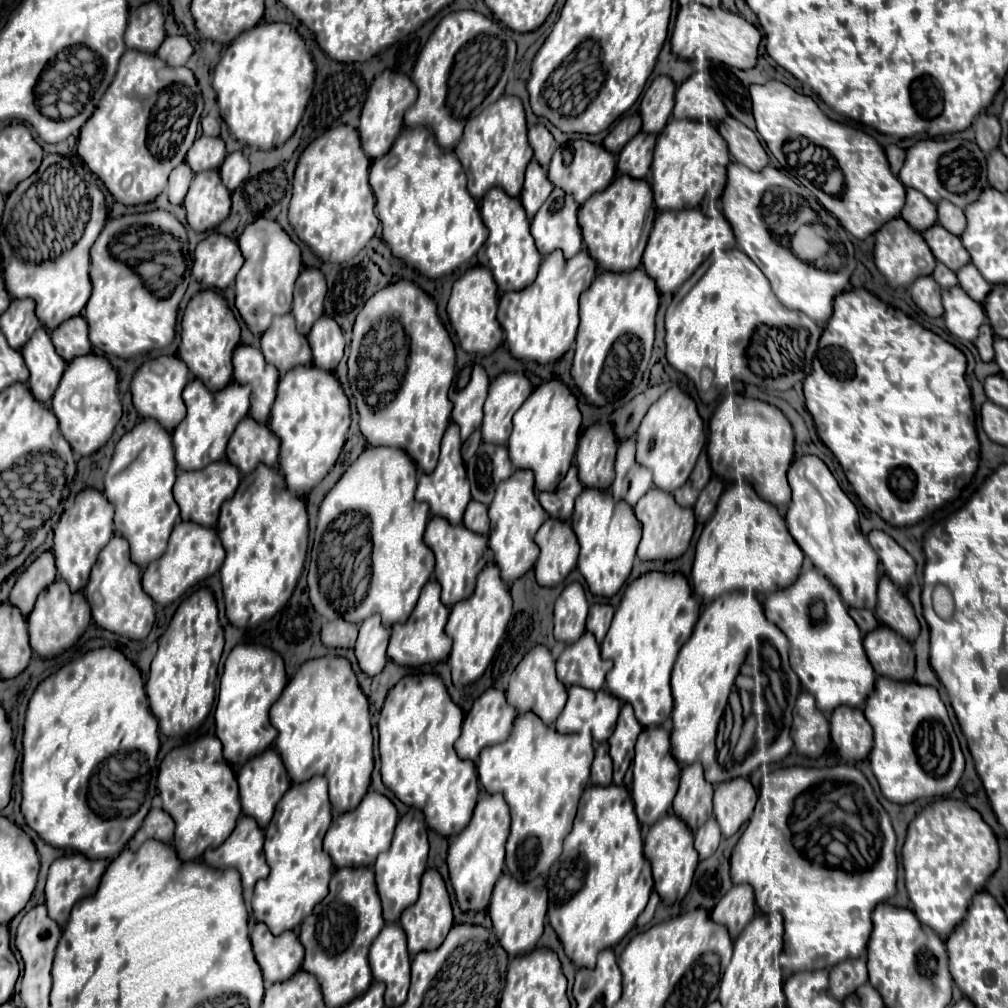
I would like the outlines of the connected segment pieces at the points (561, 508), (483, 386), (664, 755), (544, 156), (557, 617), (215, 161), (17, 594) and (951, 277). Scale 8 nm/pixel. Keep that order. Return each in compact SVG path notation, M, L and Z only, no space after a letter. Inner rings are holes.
M572 466L572 470L568 470L564 480L558 484L558 490L552 494L540 492L538 500L550 518L556 518L560 522L568 522L574 512L574 502L582 494L582 490L584 490L584 486L578 480L576 466Z
M474 364L466 386L452 386L450 390L450 398L454 404L452 420L460 426L462 440L468 440L468 436L482 424L482 406L488 396L488 386L490 380L484 368L480 364Z
M648 726L642 730L636 742L634 756L634 780L632 780L632 802L642 826L656 824L664 814L670 812L672 800L678 790L680 766L670 756L670 732L662 726Z
M538 124L538 126L530 126L528 140L530 140L530 146L534 150L534 160L542 168L548 168L548 164L552 160L552 154L558 148L558 142L554 140L554 136L542 124Z
M580 584L564 588L554 606L554 638L566 646L574 644L584 634L588 602Z
M202 136L192 144L192 150L188 152L188 166L192 172L204 172L204 170L218 170L226 158L226 146L220 138L208 138Z
M44 552L16 580L16 584L10 592L12 606L16 606L24 616L28 616L34 608L34 602L36 602L38 594L42 590L46 590L54 580L56 580L54 556L52 556L52 552Z
M936 264L936 270L934 270L934 274L932 274L932 278L938 282L938 286L940 288L944 288L944 290L950 290L950 288L954 288L954 286L958 286L958 278L956 278L956 274L952 274L952 270L948 270L944 264Z

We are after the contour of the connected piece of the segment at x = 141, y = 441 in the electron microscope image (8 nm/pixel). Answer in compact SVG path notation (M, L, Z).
M142 420L116 444L114 458L104 478L104 496L114 506L116 532L130 542L132 562L142 570L166 552L168 538L178 522L180 510L172 494L174 482L176 460L170 434L156 420Z

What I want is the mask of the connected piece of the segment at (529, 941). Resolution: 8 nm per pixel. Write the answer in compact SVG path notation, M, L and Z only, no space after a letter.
M502 874L502 878L496 884L496 890L492 894L488 914L494 924L494 934L498 936L500 944L510 954L510 958L528 954L534 950L538 938L544 932L546 910L548 910L548 890L546 890L546 884L542 878L536 878L528 884L520 884L510 874Z

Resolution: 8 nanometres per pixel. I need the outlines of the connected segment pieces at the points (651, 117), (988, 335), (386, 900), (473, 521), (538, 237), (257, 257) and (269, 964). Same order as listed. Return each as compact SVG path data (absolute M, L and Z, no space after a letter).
M658 76L644 92L644 98L640 100L640 116L646 134L660 134L664 130L672 116L674 92L676 86L668 76Z
M988 322L984 326L980 326L980 338L976 340L976 348L984 362L994 362L994 334L992 334L992 328L988 326Z
M410 810L400 818L396 826L396 834L388 854L380 854L380 858L374 864L376 890L382 902L384 920L398 922L402 912L418 900L420 878L426 870L426 858L428 858L428 836L426 836L424 814L420 814L420 810Z
M472 500L466 508L466 514L464 514L464 526L476 534L482 534L482 536L488 536L488 530L490 530L490 520L488 520L488 508L476 500Z
M554 188L548 196L548 202L540 208L540 214L532 220L532 236L536 240L538 252L542 256L562 250L566 258L572 258L580 252L580 226L576 222L578 206L570 194Z
M260 218L238 238L238 246L244 254L244 266L236 276L236 308L246 322L248 330L260 338L274 316L290 314L292 294L298 274L302 272L300 248L290 240L290 236L280 228L278 222Z
M258 922L250 938L266 984L284 982L300 970L304 960L304 946L294 932L274 936L268 926Z

